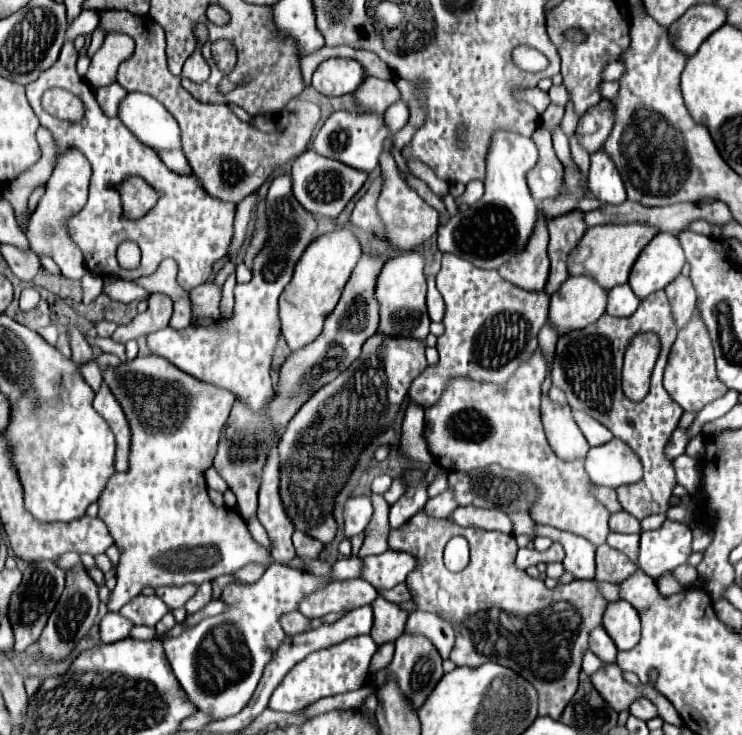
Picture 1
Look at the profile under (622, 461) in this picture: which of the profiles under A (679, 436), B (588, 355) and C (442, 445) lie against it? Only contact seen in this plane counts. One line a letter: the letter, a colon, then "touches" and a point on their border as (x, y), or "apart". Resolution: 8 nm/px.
A: apart
B: touches (636, 456)
C: touches (587, 473)

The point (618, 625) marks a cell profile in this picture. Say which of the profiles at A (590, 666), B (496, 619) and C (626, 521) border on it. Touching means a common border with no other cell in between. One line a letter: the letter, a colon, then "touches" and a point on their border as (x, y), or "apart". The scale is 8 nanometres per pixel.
A: apart
B: touches (602, 613)
C: apart

